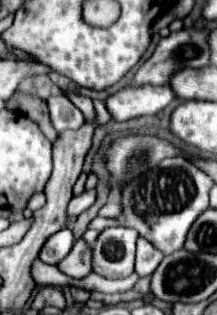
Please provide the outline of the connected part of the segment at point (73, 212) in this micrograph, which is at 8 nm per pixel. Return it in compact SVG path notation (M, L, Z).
M95 188L93 190L85 190L79 196L73 196L73 200L69 202L69 208L67 208L69 216L79 216L83 210L87 210L95 202L95 198L97 198Z

